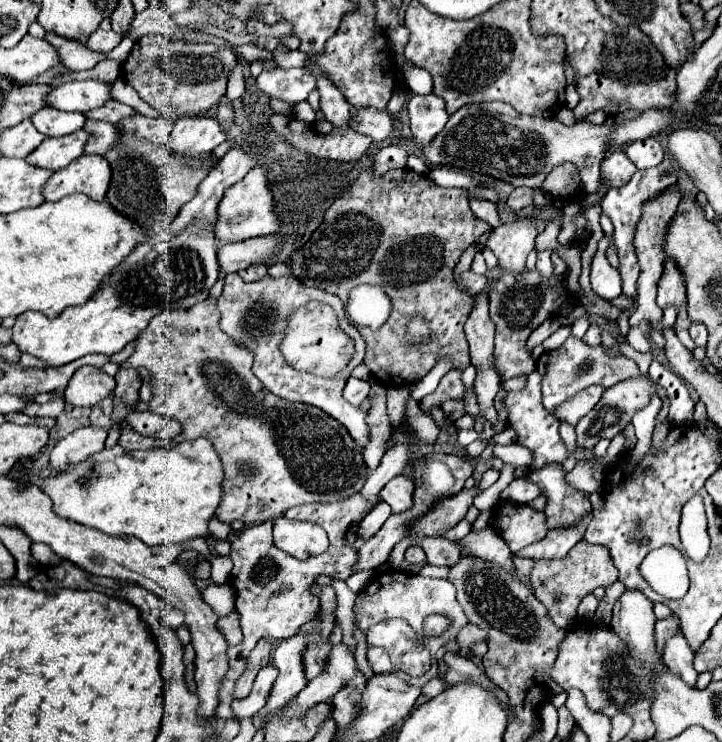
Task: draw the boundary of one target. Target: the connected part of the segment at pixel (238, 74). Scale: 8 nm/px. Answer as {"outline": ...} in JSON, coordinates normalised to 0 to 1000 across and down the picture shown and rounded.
{"outline":[[[328,85],[320,96],[312,131],[320,136],[334,131],[339,123],[337,89],[334,85]]]}

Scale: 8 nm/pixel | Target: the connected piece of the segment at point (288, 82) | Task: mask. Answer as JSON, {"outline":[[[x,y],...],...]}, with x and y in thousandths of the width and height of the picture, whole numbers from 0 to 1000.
{"outline":[[[378,93],[364,96],[356,104],[356,117],[381,133],[389,133],[400,142],[411,142],[425,133],[425,128],[436,120],[436,106],[422,93]]]}

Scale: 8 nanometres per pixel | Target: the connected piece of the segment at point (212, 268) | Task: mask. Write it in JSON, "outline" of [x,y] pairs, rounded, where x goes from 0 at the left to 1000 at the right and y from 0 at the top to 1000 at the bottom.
{"outline":[[[325,195],[303,217],[303,222],[278,244],[273,263],[256,274],[240,301],[190,330],[173,352],[154,365],[140,387],[123,400],[120,408],[90,416],[79,430],[68,430],[54,419],[35,419],[18,438],[18,462],[65,492],[90,492],[123,476],[157,478],[176,462],[187,460],[206,433],[231,416],[262,416],[289,400],[289,389],[303,376],[301,327],[292,306],[276,314],[259,311],[267,295],[301,295],[301,276],[314,252],[334,244],[345,228],[356,222],[356,201]]]}

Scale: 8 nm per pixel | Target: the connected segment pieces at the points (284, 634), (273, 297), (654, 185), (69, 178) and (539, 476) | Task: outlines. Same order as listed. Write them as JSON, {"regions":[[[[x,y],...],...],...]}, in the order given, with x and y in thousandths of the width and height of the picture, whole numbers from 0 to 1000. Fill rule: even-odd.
{"regions":[[[[500,664],[486,667],[483,673],[472,678],[428,678],[403,683],[395,689],[398,699],[417,699],[417,702],[434,702],[445,708],[456,721],[456,737],[447,748],[436,748],[428,753],[409,753],[389,740],[378,735],[375,713],[378,702],[370,699],[359,708],[339,710],[334,721],[320,732],[320,788],[325,794],[325,821],[334,829],[334,848],[337,848],[337,864],[325,872],[314,875],[317,883],[317,907],[312,910],[312,923],[306,926],[303,937],[303,953],[301,966],[306,969],[325,969],[320,958],[323,947],[323,929],[339,904],[339,891],[345,877],[356,869],[359,861],[400,861],[403,856],[411,856],[411,850],[428,840],[442,826],[442,807],[431,799],[431,788],[442,775],[456,775],[464,780],[478,783],[483,775],[492,772],[494,761],[494,743],[489,740],[489,732],[494,726],[494,710],[503,702],[503,697],[514,689],[511,678]]],[[[317,368],[312,373],[312,387],[306,400],[301,403],[301,414],[306,419],[306,443],[328,457],[328,462],[345,468],[353,476],[353,492],[350,492],[350,503],[353,508],[364,516],[364,522],[398,540],[406,543],[425,543],[434,549],[442,549],[445,554],[456,557],[458,562],[464,562],[472,573],[481,575],[481,581],[486,584],[486,589],[506,602],[511,597],[511,575],[508,575],[508,554],[503,554],[500,549],[492,549],[486,543],[481,543],[472,532],[478,513],[486,508],[486,500],[503,487],[506,478],[506,460],[497,449],[497,443],[481,430],[481,419],[478,419],[478,408],[458,395],[450,395],[439,387],[422,387],[417,379],[411,379],[409,373],[364,373],[361,379],[350,379],[350,381],[339,381],[334,379],[334,373],[328,368]],[[428,406],[445,406],[445,408],[456,408],[458,414],[472,416],[470,422],[475,422],[475,443],[481,446],[481,451],[489,457],[492,462],[492,476],[486,481],[486,487],[481,489],[481,495],[475,500],[470,500],[464,508],[442,508],[436,503],[425,503],[425,500],[414,500],[409,495],[403,495],[392,478],[386,476],[386,462],[389,462],[389,451],[392,451],[392,433],[398,430],[400,419],[406,419],[409,414],[417,414],[417,408],[428,408]]],[[[921,209],[921,214],[910,225],[882,230],[866,252],[843,255],[841,263],[832,270],[834,287],[841,290],[849,302],[849,323],[850,329],[855,330],[855,344],[857,344],[857,368],[860,368],[863,400],[877,400],[882,395],[885,354],[882,354],[882,344],[874,333],[874,325],[877,325],[877,317],[880,317],[882,295],[888,290],[888,276],[891,276],[893,268],[902,268],[904,263],[910,263],[910,257],[918,257],[918,255],[935,249],[935,244],[938,244],[938,236],[935,236],[932,214],[927,209]]],[[[112,209],[96,225],[76,230],[68,247],[62,247],[62,271],[82,271],[101,260],[118,260],[126,268],[143,271],[154,236],[154,222],[143,209]]],[[[755,627],[730,640],[738,651],[749,656],[758,670],[752,691],[758,694],[760,713],[785,710],[805,694],[805,689],[819,689],[816,664],[802,662],[788,654],[785,635],[777,627]]]]}

